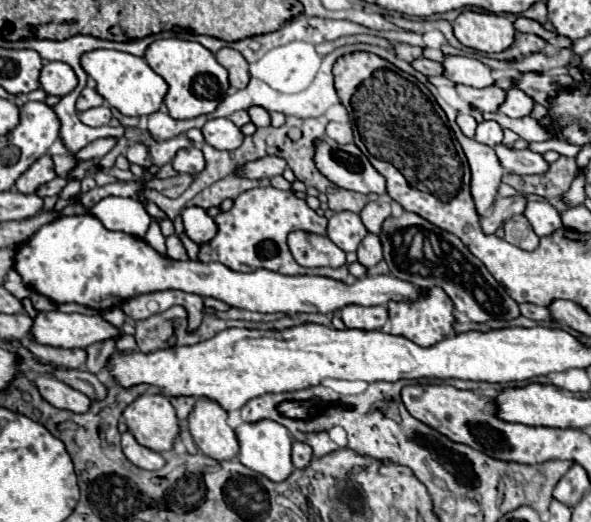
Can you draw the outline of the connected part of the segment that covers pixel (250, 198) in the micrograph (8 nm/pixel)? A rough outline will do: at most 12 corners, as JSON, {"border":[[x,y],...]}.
{"border":[[274,187],[244,191],[218,213],[198,261],[232,271],[322,275],[348,285],[346,265],[308,269],[288,233],[326,235],[328,221]]}

